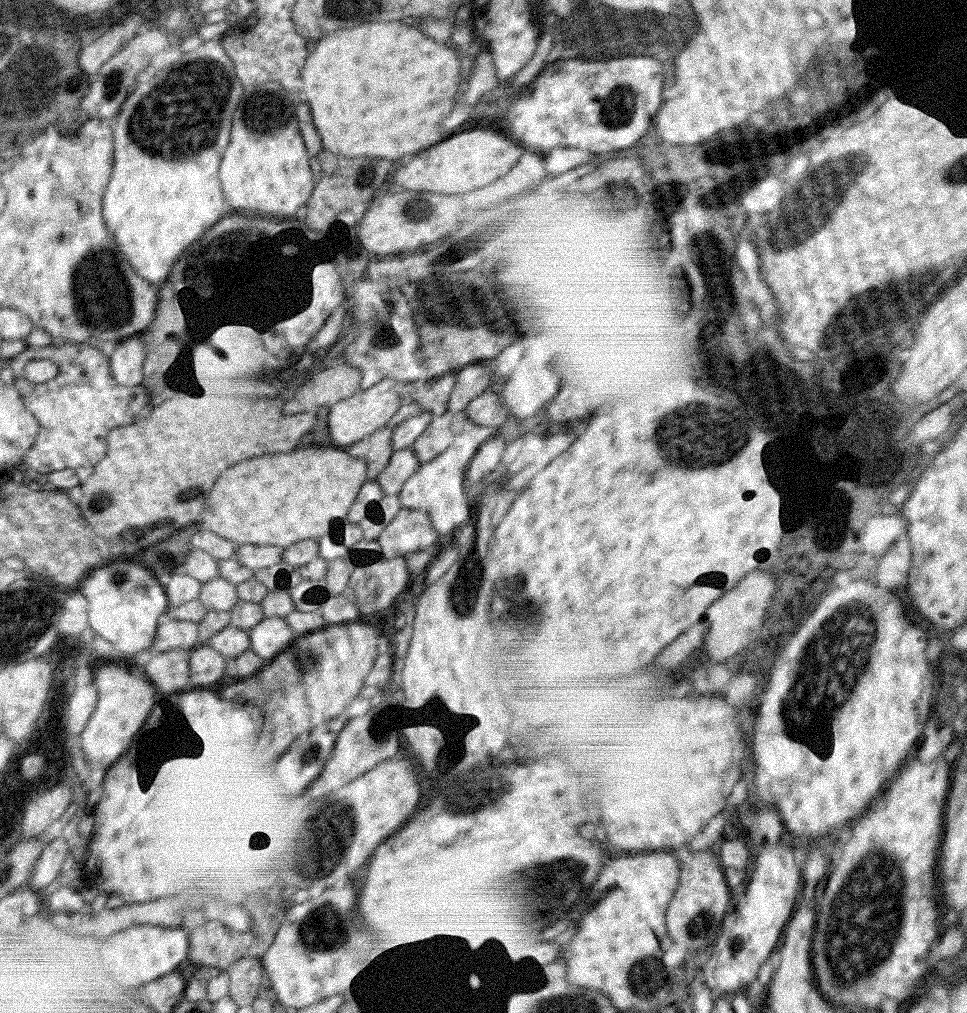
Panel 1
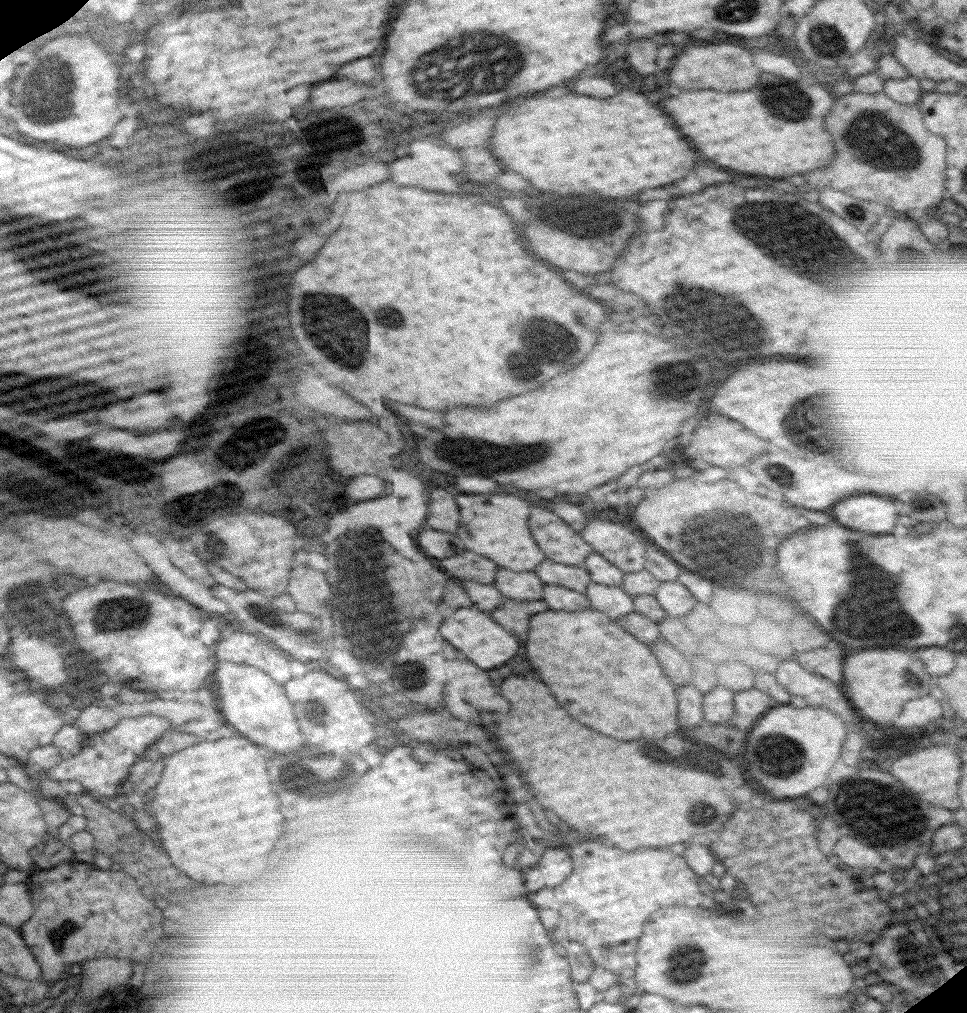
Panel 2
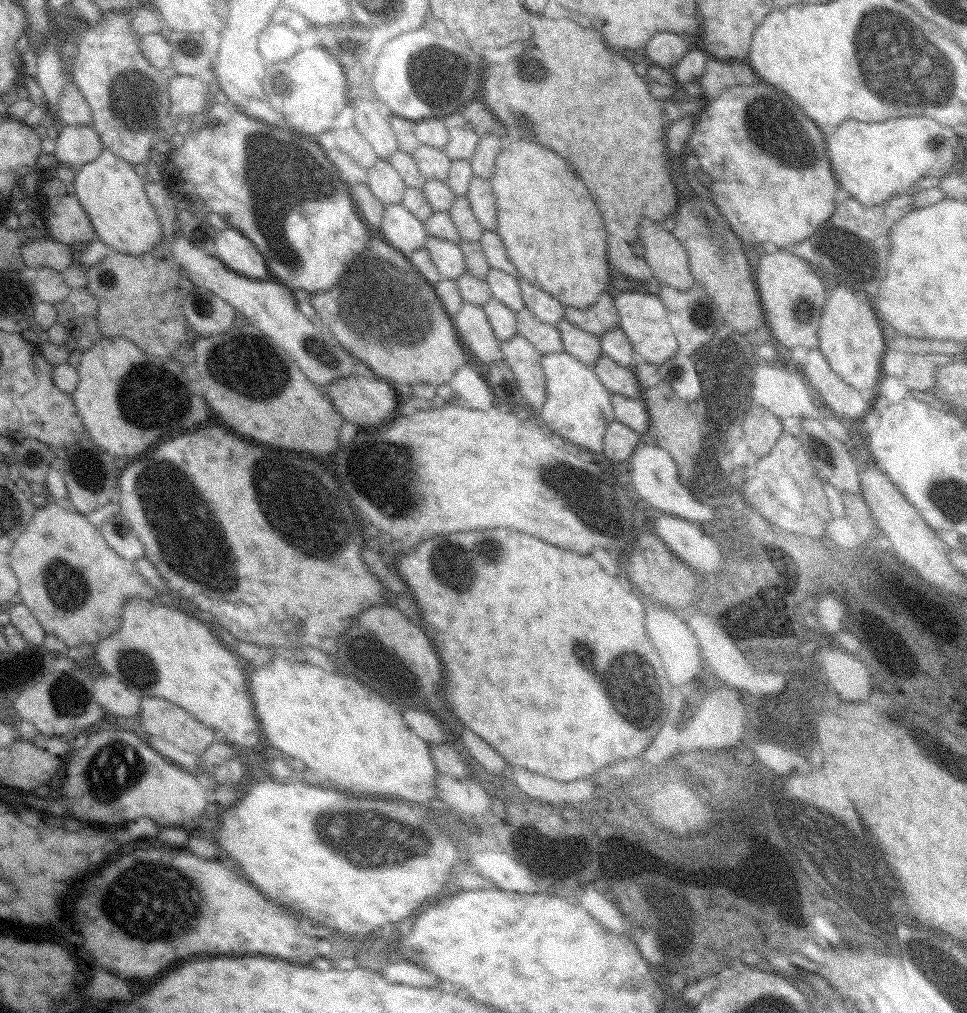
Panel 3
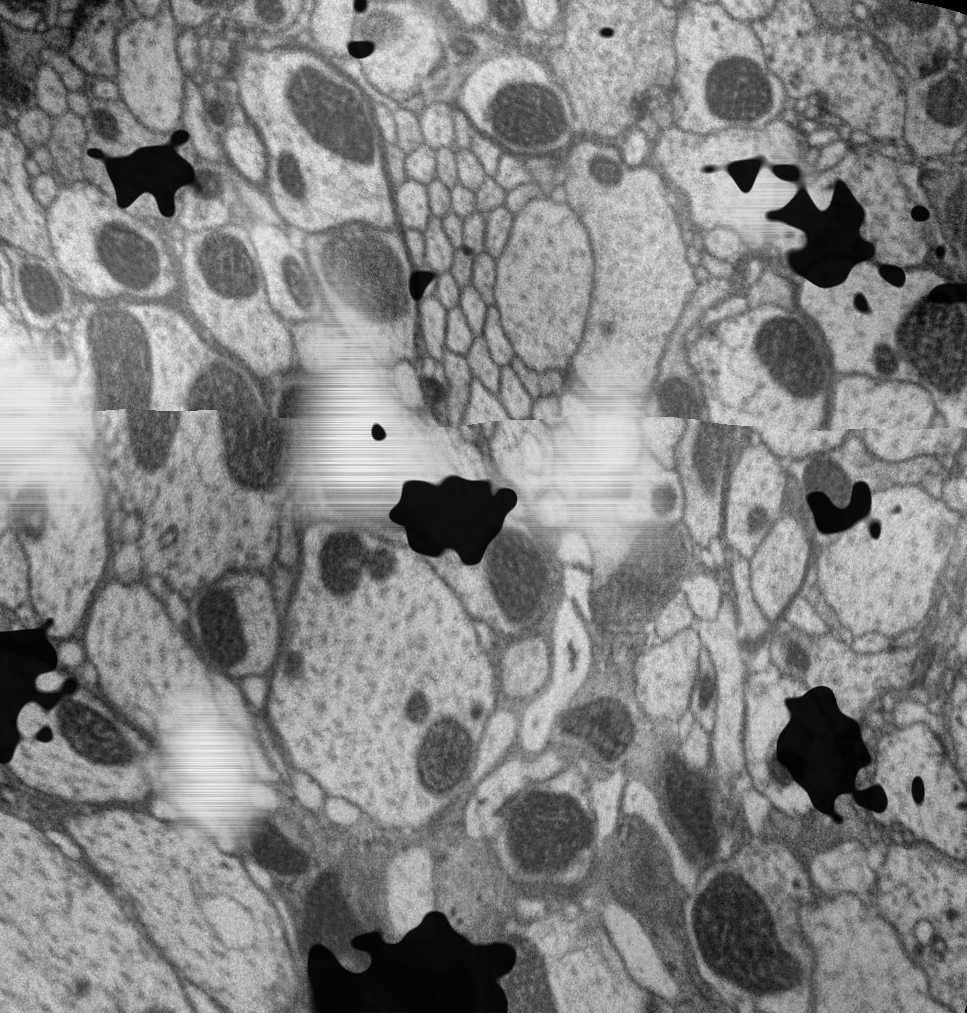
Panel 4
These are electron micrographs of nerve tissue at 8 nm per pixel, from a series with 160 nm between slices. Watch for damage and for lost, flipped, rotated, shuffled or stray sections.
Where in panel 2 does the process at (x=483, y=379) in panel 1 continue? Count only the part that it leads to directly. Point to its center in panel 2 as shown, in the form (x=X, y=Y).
(x=438, y=544)

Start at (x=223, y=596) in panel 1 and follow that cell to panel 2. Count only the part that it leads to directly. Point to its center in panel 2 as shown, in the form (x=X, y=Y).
(x=733, y=674)

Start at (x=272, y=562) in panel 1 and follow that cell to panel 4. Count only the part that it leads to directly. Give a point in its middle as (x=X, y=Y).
(x=498, y=223)

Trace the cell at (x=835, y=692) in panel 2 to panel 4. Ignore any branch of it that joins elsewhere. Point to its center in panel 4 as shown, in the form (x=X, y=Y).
(x=437, y=132)

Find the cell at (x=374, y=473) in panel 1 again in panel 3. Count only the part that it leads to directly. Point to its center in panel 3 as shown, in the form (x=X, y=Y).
(x=602, y=318)

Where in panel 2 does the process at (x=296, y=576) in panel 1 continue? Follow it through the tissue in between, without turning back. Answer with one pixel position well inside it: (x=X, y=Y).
(x=674, y=630)

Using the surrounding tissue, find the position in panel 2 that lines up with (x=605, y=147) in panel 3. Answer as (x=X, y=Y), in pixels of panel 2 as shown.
(x=562, y=749)

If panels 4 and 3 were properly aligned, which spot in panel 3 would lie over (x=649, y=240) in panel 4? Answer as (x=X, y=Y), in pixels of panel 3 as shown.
(x=597, y=77)

